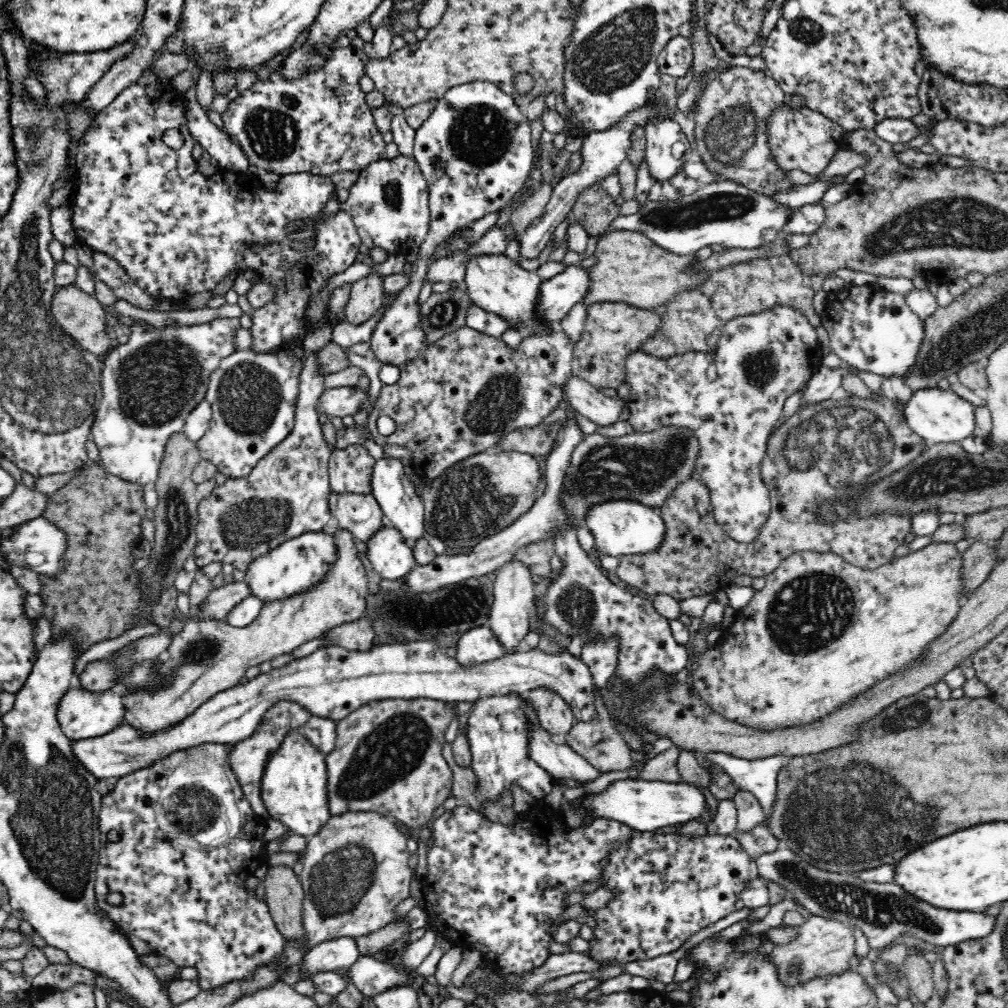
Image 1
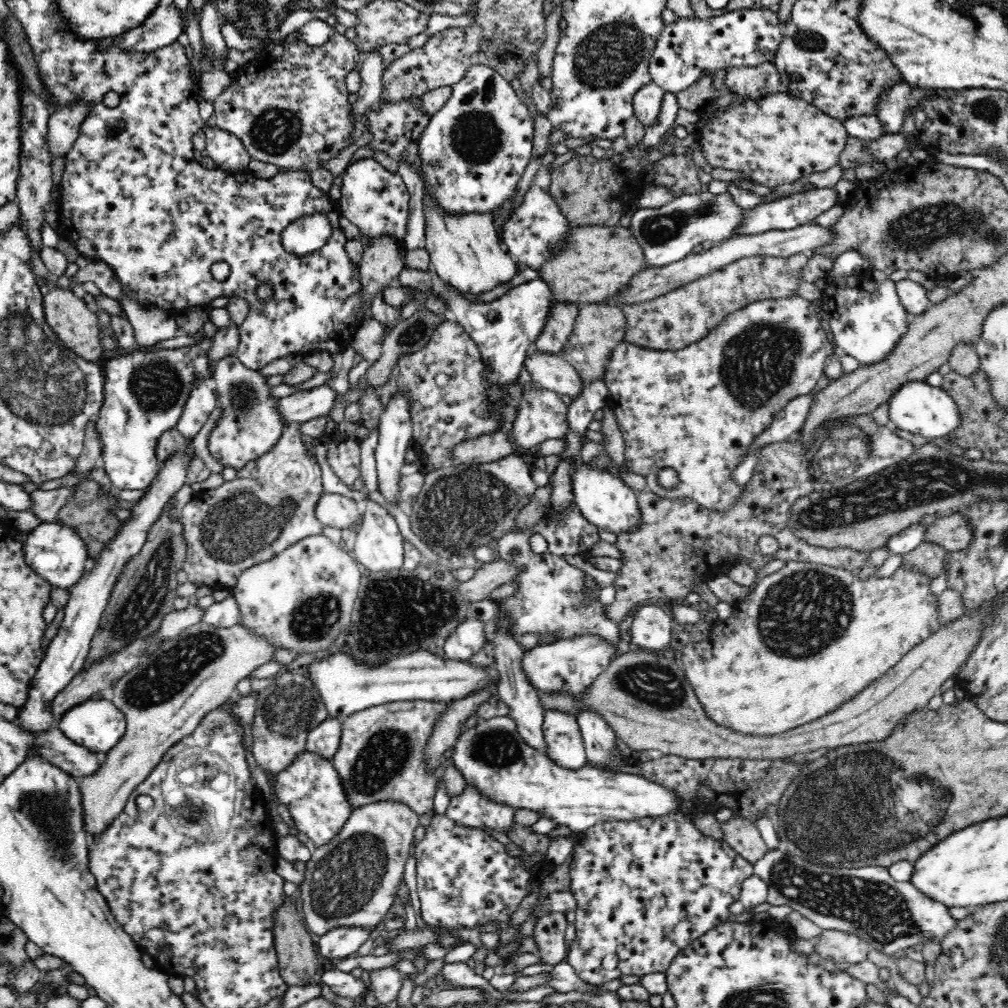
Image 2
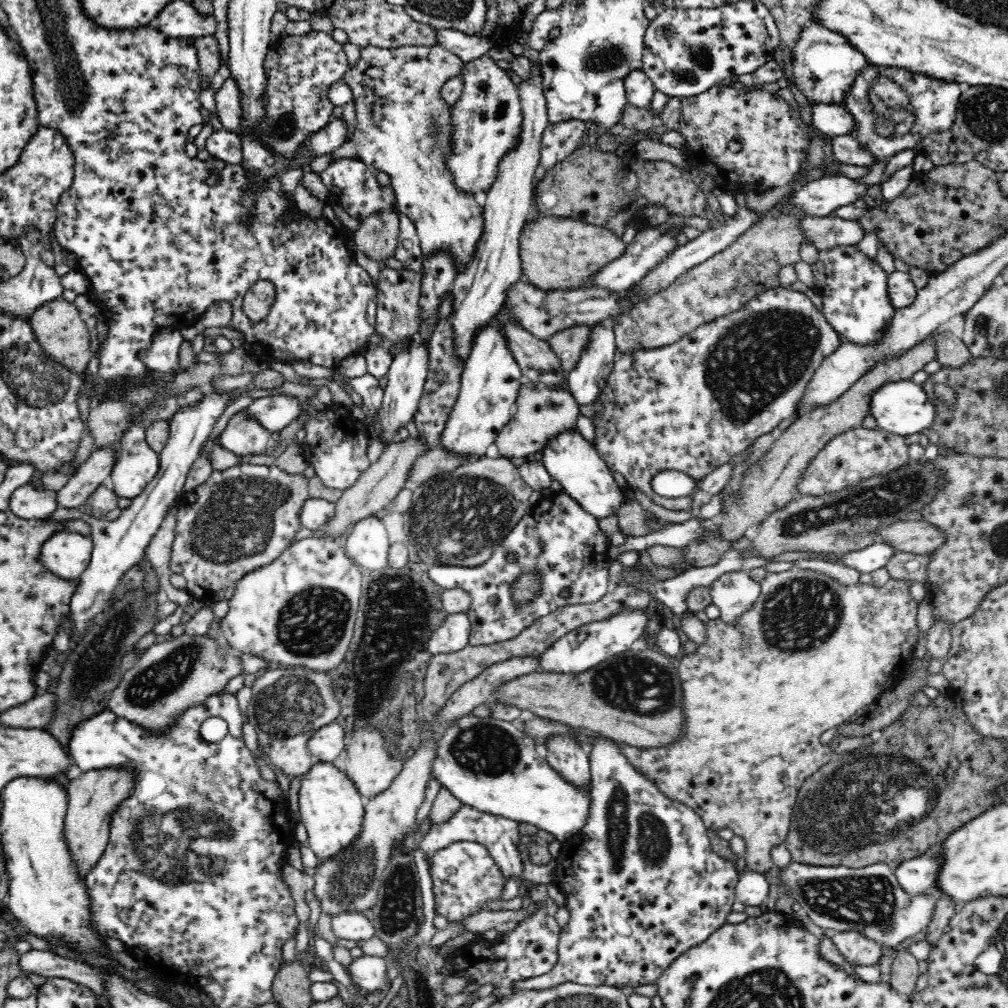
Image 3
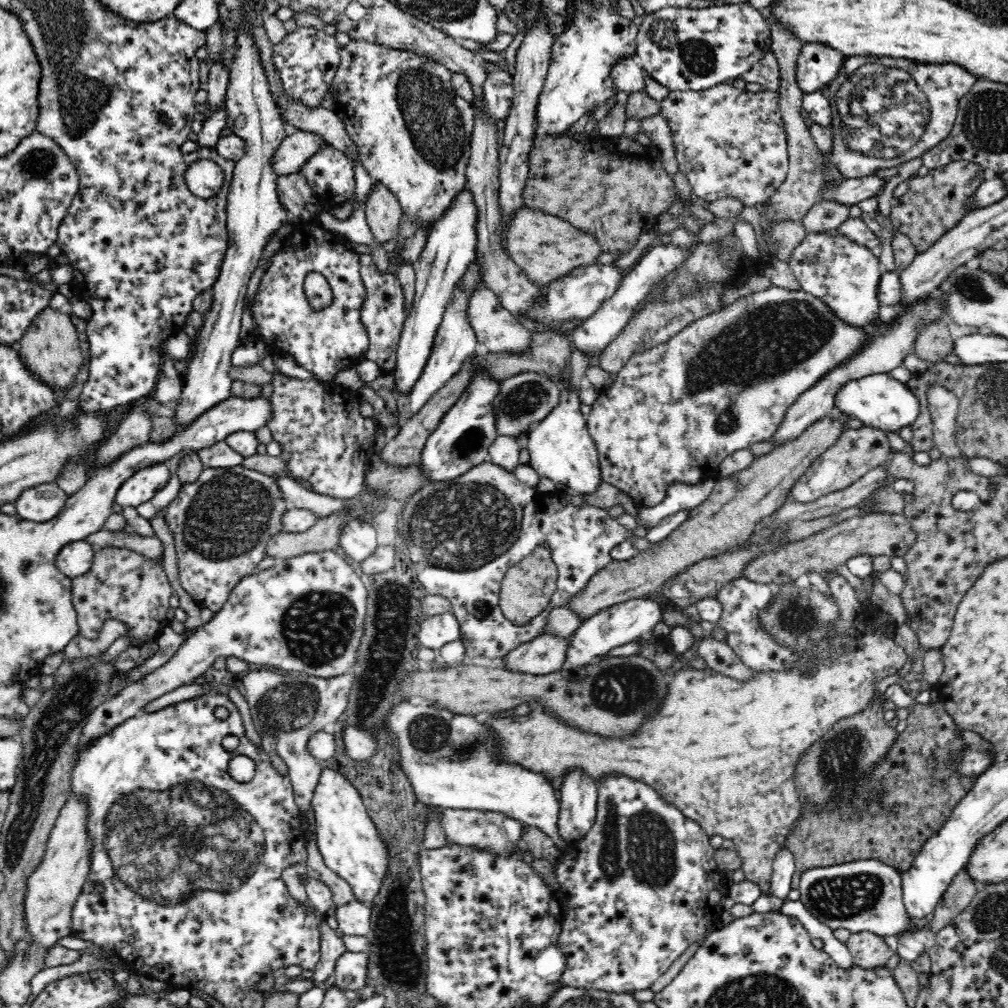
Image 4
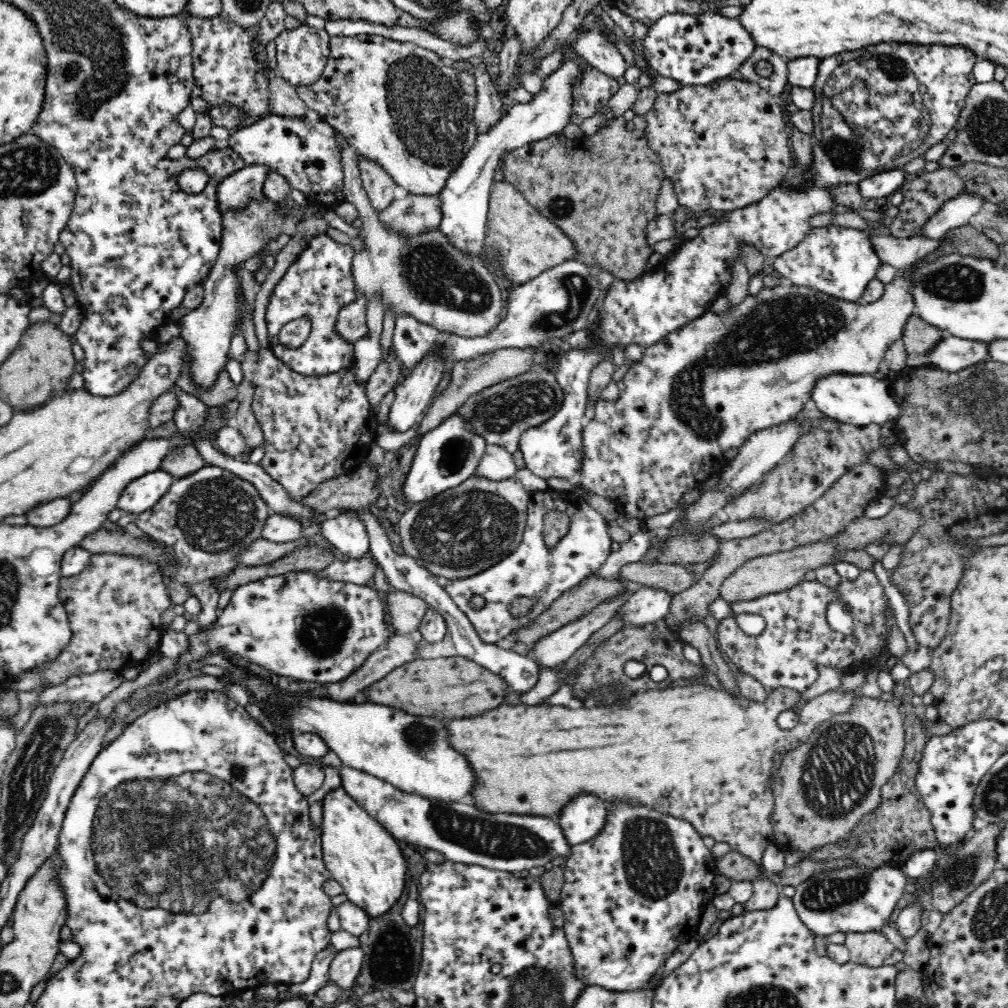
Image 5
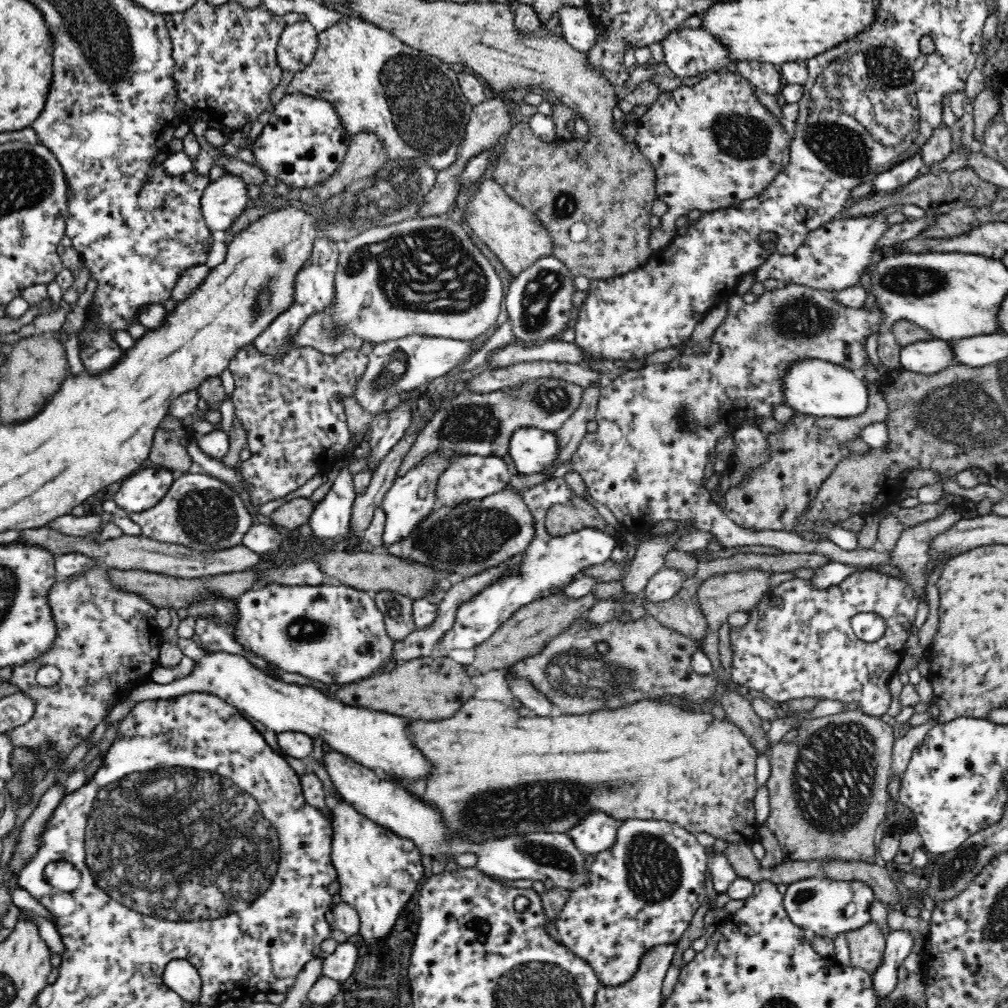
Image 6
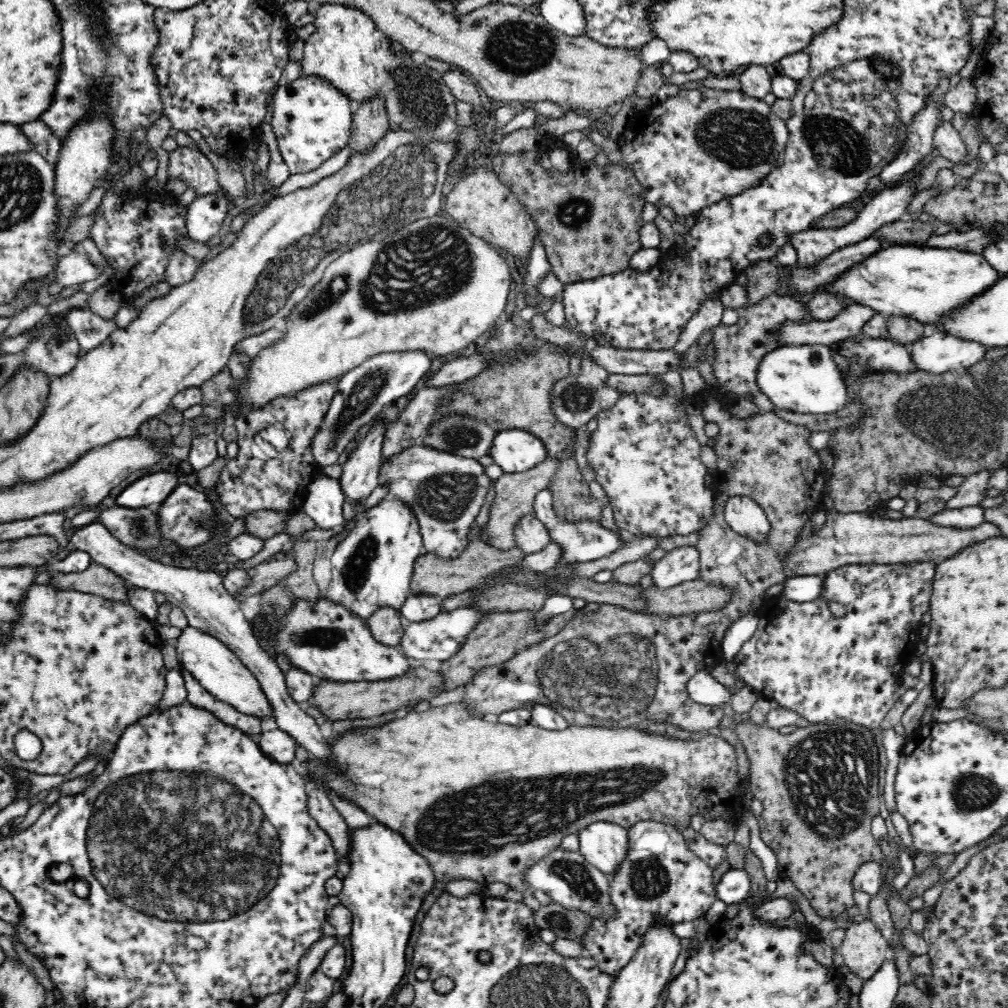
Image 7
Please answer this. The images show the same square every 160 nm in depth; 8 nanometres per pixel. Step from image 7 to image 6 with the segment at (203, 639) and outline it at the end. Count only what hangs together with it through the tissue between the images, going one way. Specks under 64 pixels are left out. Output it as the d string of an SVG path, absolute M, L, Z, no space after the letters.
M192 638L177 640L185 659L195 664L191 674L184 680L160 685L146 683L137 686L125 699L114 705L106 717L107 727L114 727L128 716L136 704L145 700L171 699L192 692L204 692L218 696L226 703L263 729L274 732L301 732L311 737L322 738L325 747L333 748L362 766L379 773L385 772L391 778L422 778L428 776L430 763L410 743L405 718L391 716L386 712L371 712L370 709L352 707L340 701L323 697L314 688L300 683L286 683L273 680L262 670L252 665L246 657L226 652L206 651Z

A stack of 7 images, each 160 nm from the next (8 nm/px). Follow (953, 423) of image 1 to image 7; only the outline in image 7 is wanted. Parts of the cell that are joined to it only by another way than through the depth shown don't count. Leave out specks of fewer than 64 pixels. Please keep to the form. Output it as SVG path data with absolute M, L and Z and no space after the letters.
M805 344L778 346L770 352L766 352L756 368L756 383L758 390L780 410L790 410L790 412L798 412L798 414L830 414L844 408L848 403L848 389L846 383L842 379L842 373L838 369L838 365L832 359L832 349L829 345L823 344Z

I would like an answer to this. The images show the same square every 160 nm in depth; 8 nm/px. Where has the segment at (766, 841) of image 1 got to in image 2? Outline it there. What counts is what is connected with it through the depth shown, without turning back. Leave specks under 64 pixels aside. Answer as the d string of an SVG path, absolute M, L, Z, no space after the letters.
M732 818L721 827L728 846L750 864L753 865L769 851L759 828L750 821Z

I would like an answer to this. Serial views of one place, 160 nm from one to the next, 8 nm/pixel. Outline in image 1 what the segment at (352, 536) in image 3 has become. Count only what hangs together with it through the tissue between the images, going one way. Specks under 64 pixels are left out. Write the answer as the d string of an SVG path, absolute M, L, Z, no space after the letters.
M384 522L365 544L366 557L383 579L402 578L416 566L410 543L400 531L387 522Z

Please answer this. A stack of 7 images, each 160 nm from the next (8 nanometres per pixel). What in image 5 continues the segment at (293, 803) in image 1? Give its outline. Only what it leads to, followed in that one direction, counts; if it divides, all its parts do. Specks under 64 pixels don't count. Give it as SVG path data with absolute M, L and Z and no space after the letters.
M341 787L323 799L321 847L329 875L340 883L347 900L362 908L368 920L388 912L408 886L408 861L398 842L370 813L367 813Z

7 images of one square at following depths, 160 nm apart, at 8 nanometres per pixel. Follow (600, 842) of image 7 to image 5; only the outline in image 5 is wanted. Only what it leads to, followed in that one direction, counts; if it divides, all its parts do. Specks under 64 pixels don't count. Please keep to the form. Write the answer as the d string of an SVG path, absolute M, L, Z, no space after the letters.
M578 796L556 819L573 847L595 839L603 832L609 809L596 796Z

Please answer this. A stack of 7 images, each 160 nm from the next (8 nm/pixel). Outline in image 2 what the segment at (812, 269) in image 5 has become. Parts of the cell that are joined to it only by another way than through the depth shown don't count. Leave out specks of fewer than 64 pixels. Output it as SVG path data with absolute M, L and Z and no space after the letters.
M830 267L824 280L826 285L821 290L820 303L822 309L830 315L828 328L838 349L857 358L861 366L884 360L909 328L907 311L900 303L895 282L888 275L881 281L877 281L873 276L868 279L862 272L854 272L837 279L830 272Z

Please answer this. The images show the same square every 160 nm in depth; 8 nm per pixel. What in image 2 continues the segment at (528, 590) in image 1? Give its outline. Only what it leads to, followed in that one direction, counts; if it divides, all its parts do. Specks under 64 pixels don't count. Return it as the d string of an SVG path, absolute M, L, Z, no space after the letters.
M502 627L497 628L497 635L492 640L494 655L496 655L496 664L493 669L496 676L498 676L497 694L510 708L509 718L514 719L516 722L518 733L524 738L526 744L545 751L546 741L544 741L543 736L545 710L540 705L538 690L528 681L528 676L526 676L524 669L522 669L525 650L522 649L522 645L518 641L518 638L514 638L514 635L506 633Z

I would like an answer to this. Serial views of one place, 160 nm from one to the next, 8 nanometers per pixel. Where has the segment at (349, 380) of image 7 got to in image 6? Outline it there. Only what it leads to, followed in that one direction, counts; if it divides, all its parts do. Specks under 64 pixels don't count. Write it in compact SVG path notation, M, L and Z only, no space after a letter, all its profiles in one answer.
M410 335L396 340L386 341L377 344L367 354L368 364L364 368L360 378L356 380L356 384L352 386L352 397L358 402L363 410L372 412L370 414L381 415L387 410L387 400L391 397L398 397L403 392L408 394L413 390L420 390L428 385L432 380L439 376L444 376L448 370L452 370L456 364L460 364L466 356L474 354L485 343L486 337L474 341L459 341L454 339L446 339L442 337L430 337L420 335Z

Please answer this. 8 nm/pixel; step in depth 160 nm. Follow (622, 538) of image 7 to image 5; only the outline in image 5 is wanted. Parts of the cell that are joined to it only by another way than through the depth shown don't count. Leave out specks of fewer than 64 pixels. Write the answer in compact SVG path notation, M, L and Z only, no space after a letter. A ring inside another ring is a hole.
M548 487L545 491L528 492L527 523L522 542L516 550L498 564L465 579L447 579L437 577L446 592L459 609L466 614L474 631L485 643L502 644L506 634L514 628L524 626L525 618L513 616L510 605L514 599L528 597L534 599L534 606L528 610L531 616L546 610L563 592L576 586L582 579L600 570L611 553L611 538L606 530L606 519L577 493L555 490ZM547 511L565 512L571 520L568 534L565 534L554 546L548 547L543 537L543 518ZM474 596L484 598L480 608L472 606Z

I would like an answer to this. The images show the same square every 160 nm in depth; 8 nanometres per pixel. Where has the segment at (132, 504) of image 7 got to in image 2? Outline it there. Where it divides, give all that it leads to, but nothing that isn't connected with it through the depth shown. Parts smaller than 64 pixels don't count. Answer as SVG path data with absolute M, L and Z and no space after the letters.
M212 339L200 341L196 345L180 349L158 349L157 351L131 350L126 355L108 359L104 366L105 387L104 400L96 421L101 442L103 443L100 461L115 491L144 490L154 482L160 472L157 460L156 442L162 432L177 426L184 402L192 390L192 378L199 376L210 380L208 371L208 348Z

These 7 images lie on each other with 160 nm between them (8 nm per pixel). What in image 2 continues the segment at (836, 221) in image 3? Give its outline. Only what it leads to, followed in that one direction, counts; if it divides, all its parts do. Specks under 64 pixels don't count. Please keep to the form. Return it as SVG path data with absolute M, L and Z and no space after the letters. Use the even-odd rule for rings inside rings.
M816 222L807 223L790 230L767 230L763 234L754 234L754 236L740 236L740 238L733 238L723 241L718 246L713 246L710 250L703 250L698 254L690 254L684 259L661 266L648 267L640 271L630 280L626 286L620 288L620 292L614 294L610 300L602 302L604 306L612 306L613 308L622 308L624 306L636 306L637 304L648 302L665 295L667 292L676 290L700 278L706 274L712 274L720 268L724 268L726 264L734 262L743 257L755 255L768 255L772 257L789 258L790 256L799 253L811 253L818 248L830 246L834 242L834 235L832 235L831 228L822 227ZM558 301L550 302L550 304L551 312L533 348L550 354L561 354L583 305L578 302Z

